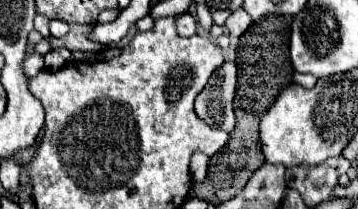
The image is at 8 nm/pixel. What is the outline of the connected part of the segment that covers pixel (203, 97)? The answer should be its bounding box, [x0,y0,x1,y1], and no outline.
[195,62,237,132]

